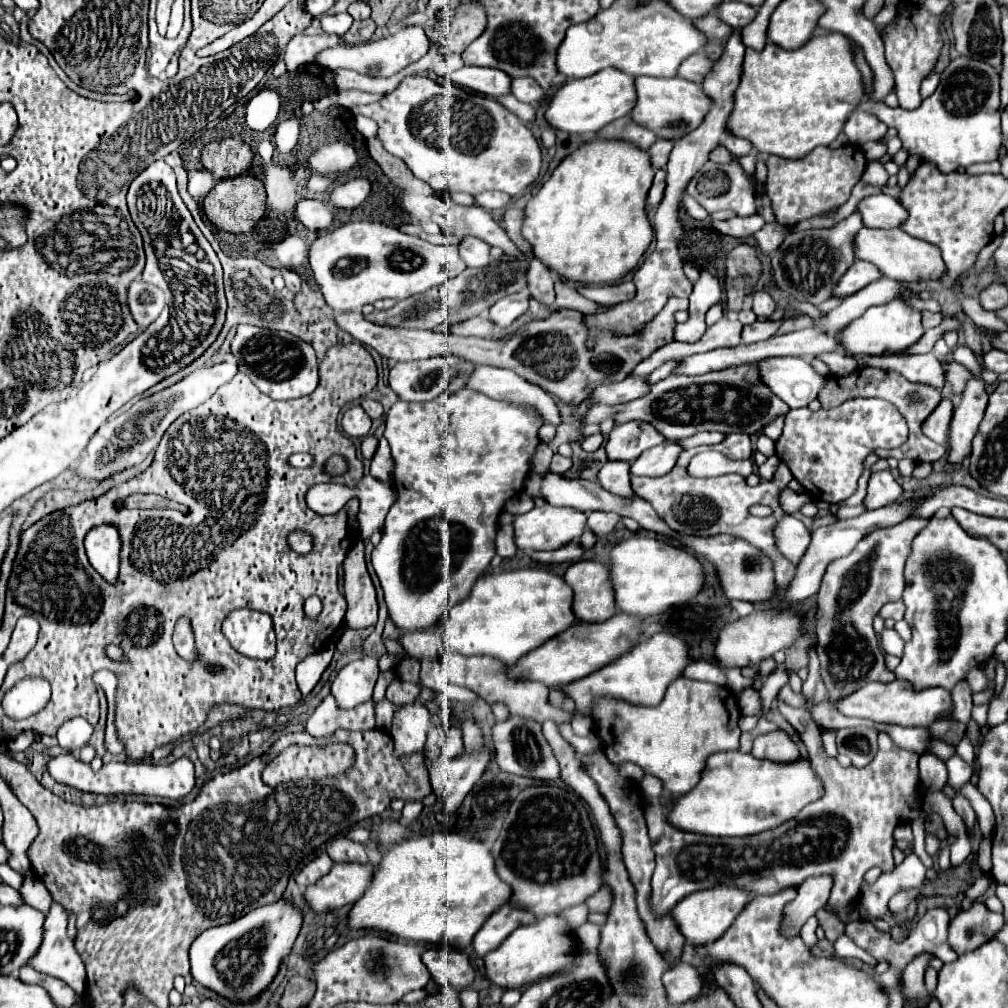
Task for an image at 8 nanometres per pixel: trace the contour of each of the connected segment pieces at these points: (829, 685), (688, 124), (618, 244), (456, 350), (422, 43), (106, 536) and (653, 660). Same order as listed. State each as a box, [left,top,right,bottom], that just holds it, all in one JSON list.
[[817,518,927,702],[631,76,711,140],[523,138,653,286],[447,298,681,404],[319,26,429,76],[85,524,121,584],[565,632,691,714]]

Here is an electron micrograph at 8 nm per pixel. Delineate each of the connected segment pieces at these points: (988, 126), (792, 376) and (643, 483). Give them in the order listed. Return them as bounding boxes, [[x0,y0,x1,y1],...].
[[859,56,1003,172],[757,358,823,408],[631,448,797,588]]

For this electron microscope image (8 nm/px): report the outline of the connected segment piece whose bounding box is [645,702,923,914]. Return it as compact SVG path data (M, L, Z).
M783 702L777 704L777 710L783 714L783 718L797 730L803 744L807 746L809 760L813 770L819 774L825 786L825 796L819 802L813 802L805 806L791 822L785 822L783 826L777 826L775 830L767 830L763 834L747 836L747 838L707 838L703 834L691 834L685 830L675 828L663 810L661 804L651 804L645 812L649 838L653 842L653 852L657 856L657 868L653 878L653 894L651 894L651 906L657 914L665 914L673 910L673 906L689 896L691 892L713 888L719 884L735 884L745 890L749 890L753 896L759 894L777 894L785 888L797 888L805 878L829 874L833 876L833 890L829 896L827 906L831 908L849 908L859 896L859 888L863 882L863 874L871 866L883 868L883 872L889 872L895 868L895 862L891 858L893 848L893 830L899 822L913 822L923 812L923 796L919 796L919 754L899 748L889 734L879 734L879 754L877 758L867 764L865 768L843 768L835 758L829 758L825 754L823 742L821 742L821 730L817 722L813 720L811 712L805 708L791 708Z

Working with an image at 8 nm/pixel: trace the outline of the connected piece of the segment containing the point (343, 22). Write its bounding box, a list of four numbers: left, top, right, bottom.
[321,12,353,32]

